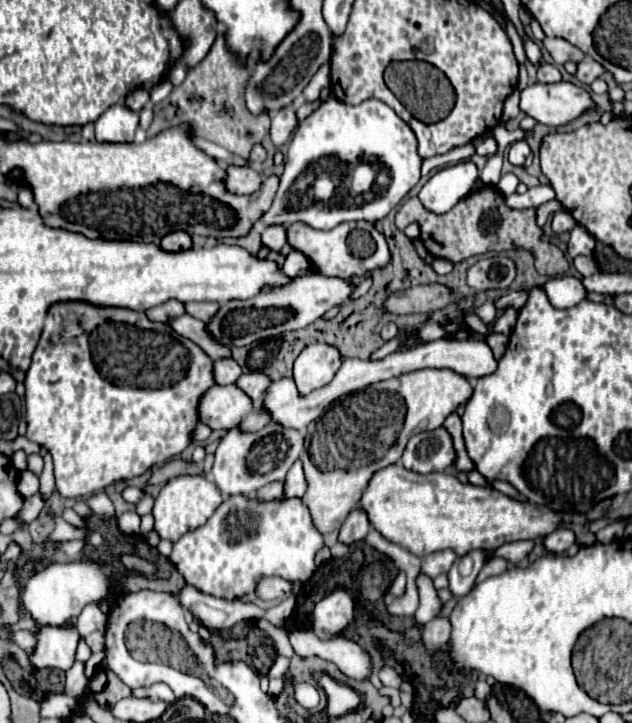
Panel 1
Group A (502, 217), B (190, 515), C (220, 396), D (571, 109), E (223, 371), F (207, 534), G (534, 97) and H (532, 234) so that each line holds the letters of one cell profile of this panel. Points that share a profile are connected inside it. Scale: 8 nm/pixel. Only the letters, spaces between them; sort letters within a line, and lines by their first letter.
A H
B
C
D G
E
F

